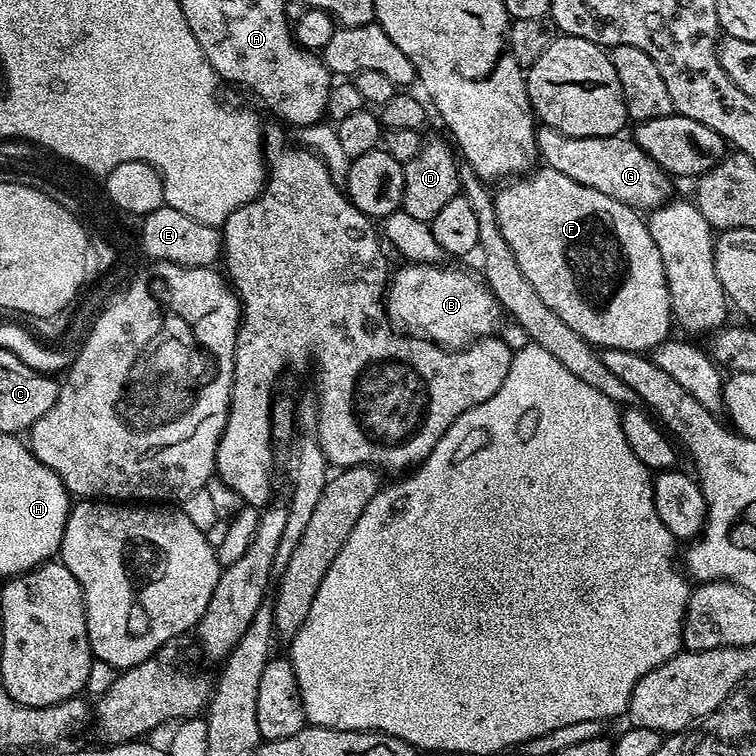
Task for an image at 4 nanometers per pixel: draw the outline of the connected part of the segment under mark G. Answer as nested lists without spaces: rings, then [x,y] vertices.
[[[540,126],[536,130],[536,155],[547,167],[558,170],[558,174],[566,174],[566,178],[574,178],[574,182],[590,186],[590,190],[598,190],[598,194],[606,194],[634,209],[651,210],[669,203],[674,196],[673,177],[640,149],[635,139],[626,137],[617,134],[578,138]]]

